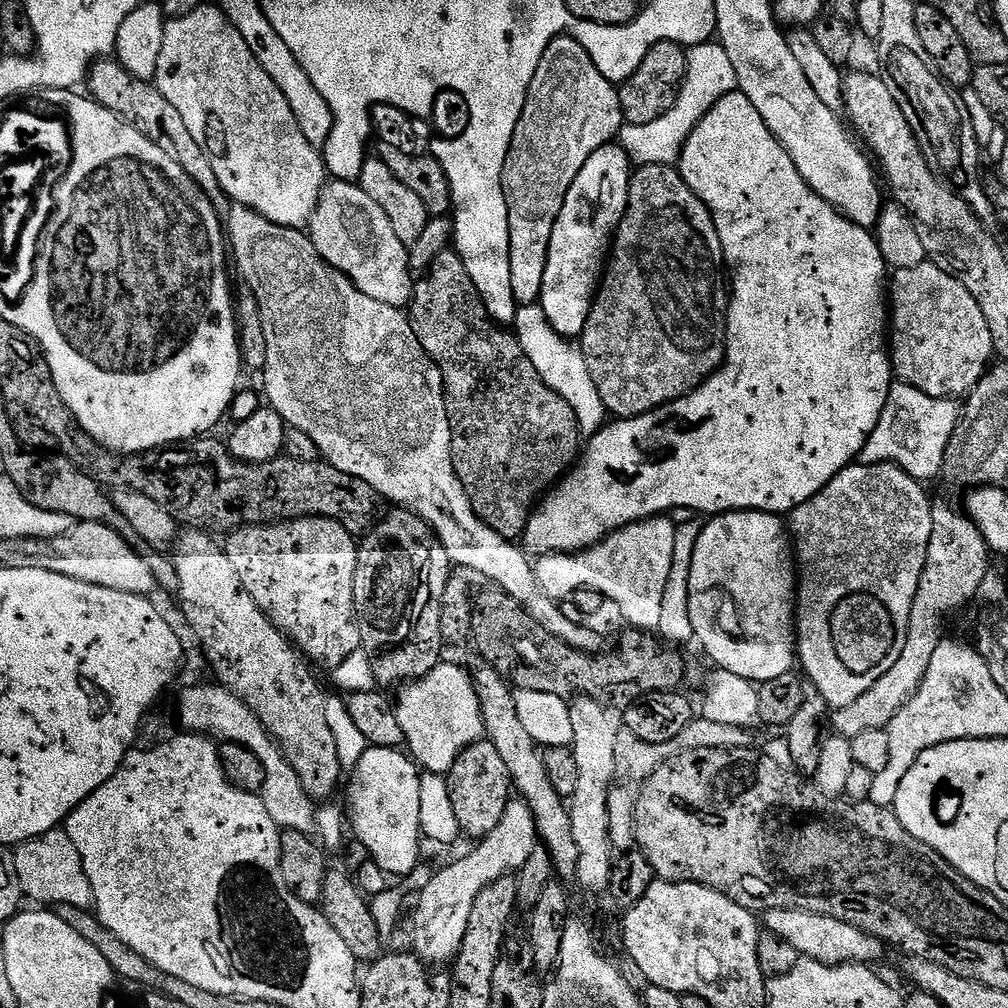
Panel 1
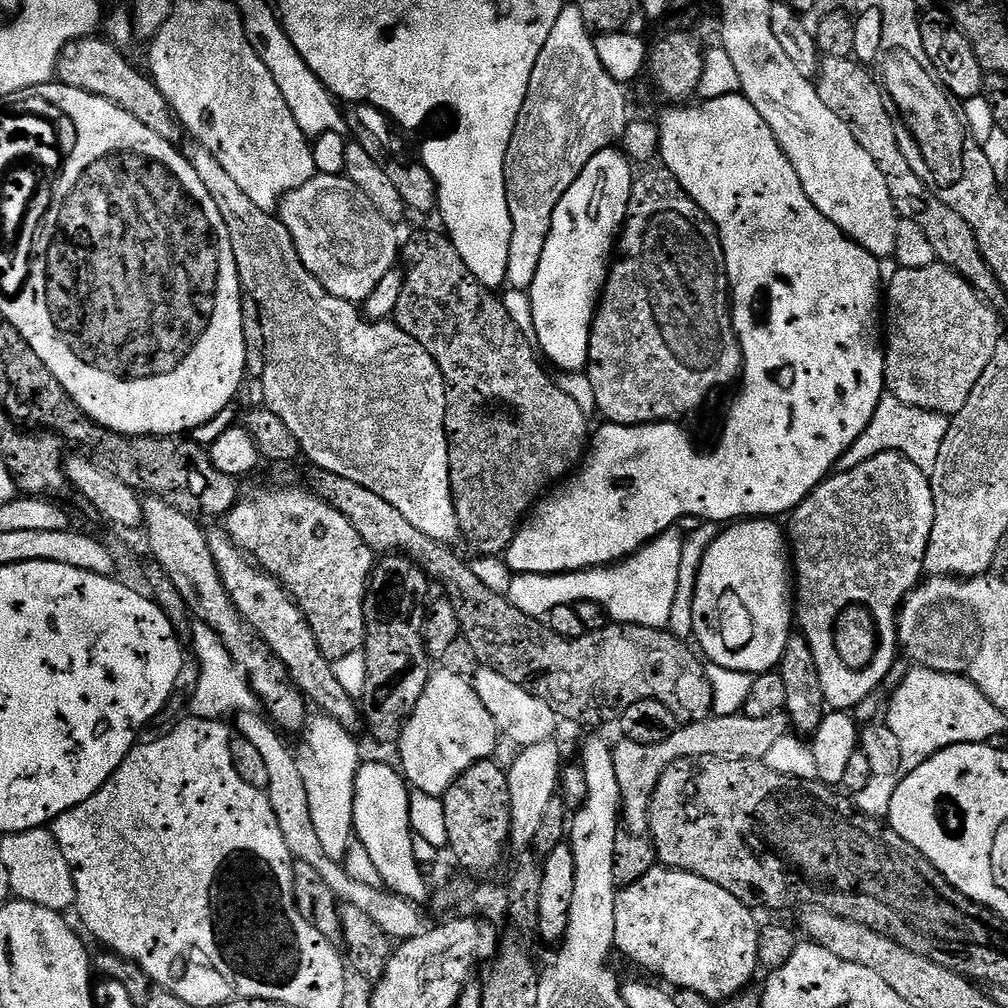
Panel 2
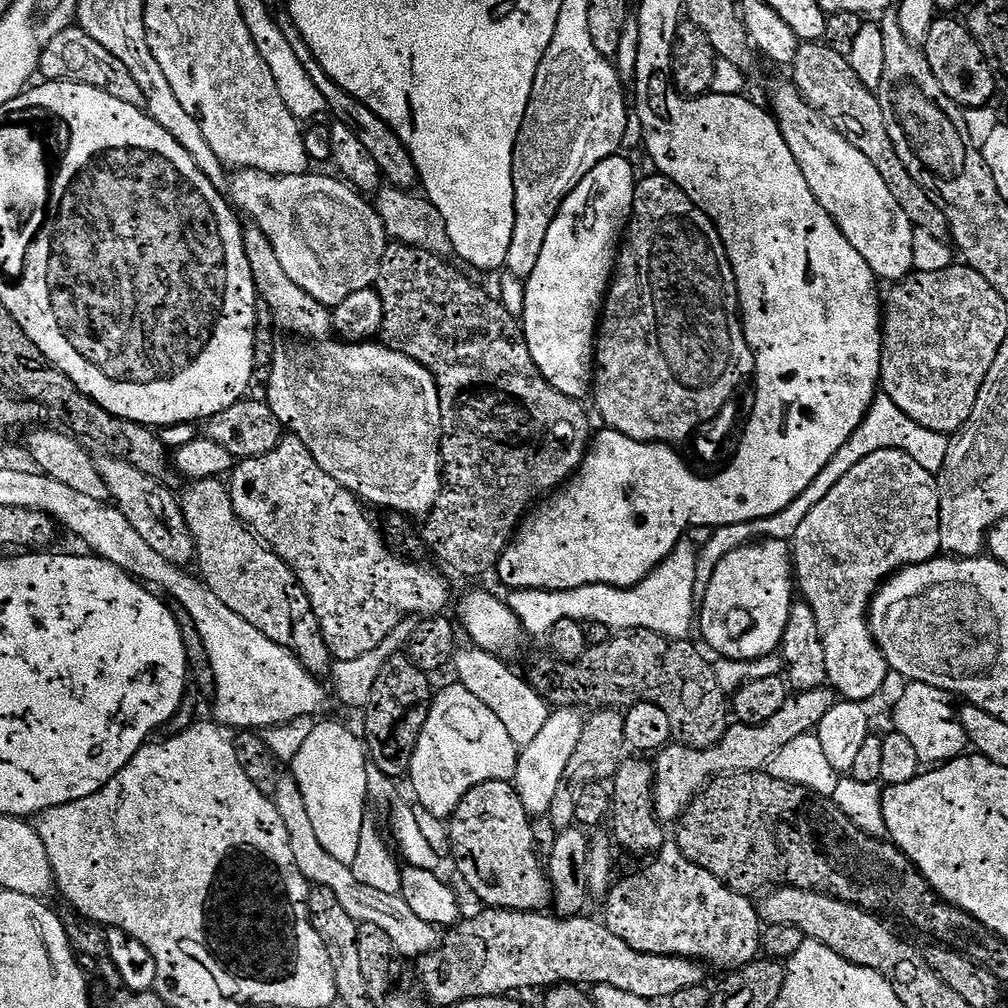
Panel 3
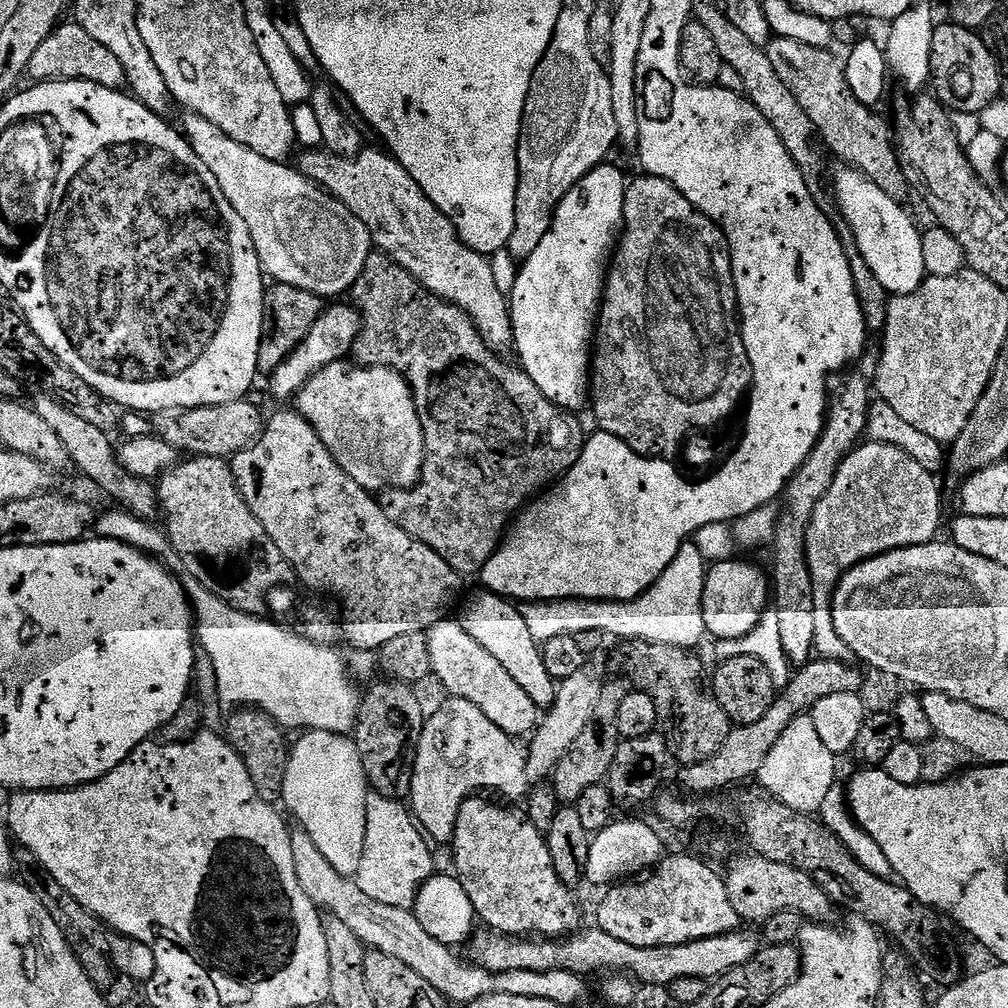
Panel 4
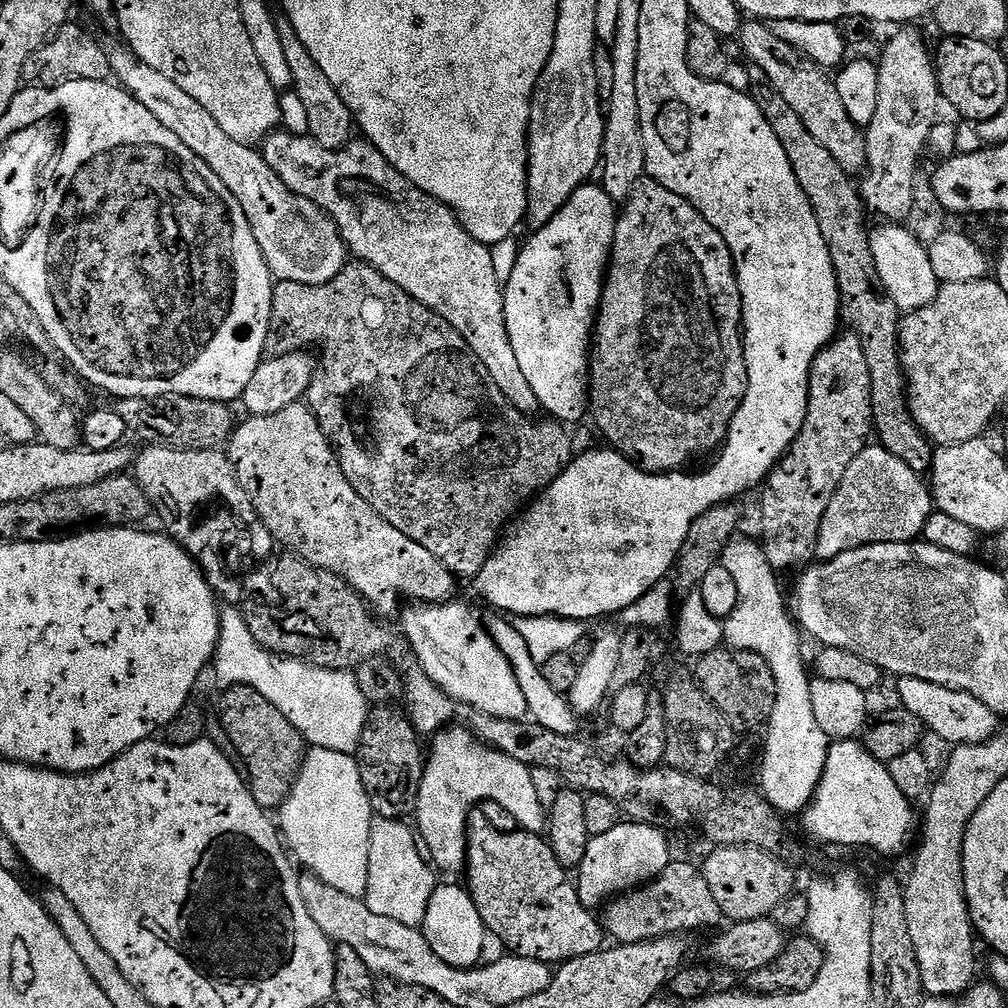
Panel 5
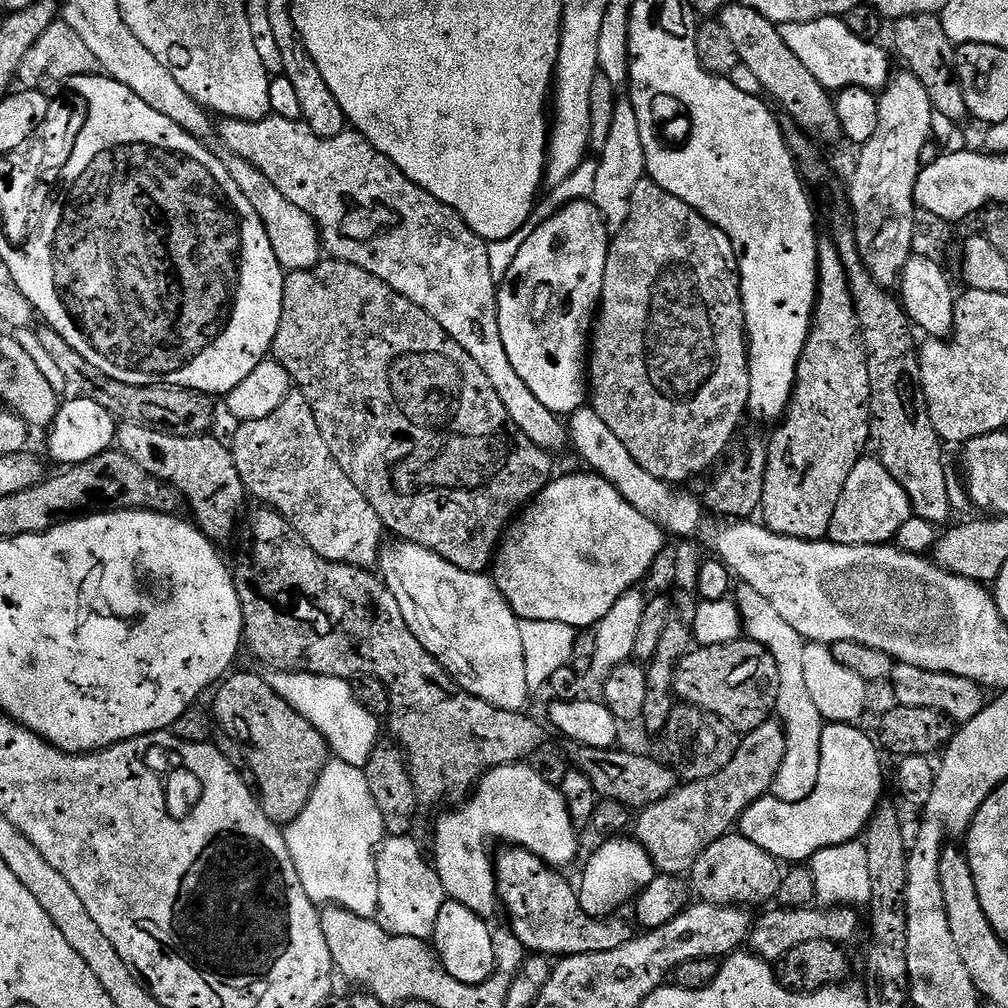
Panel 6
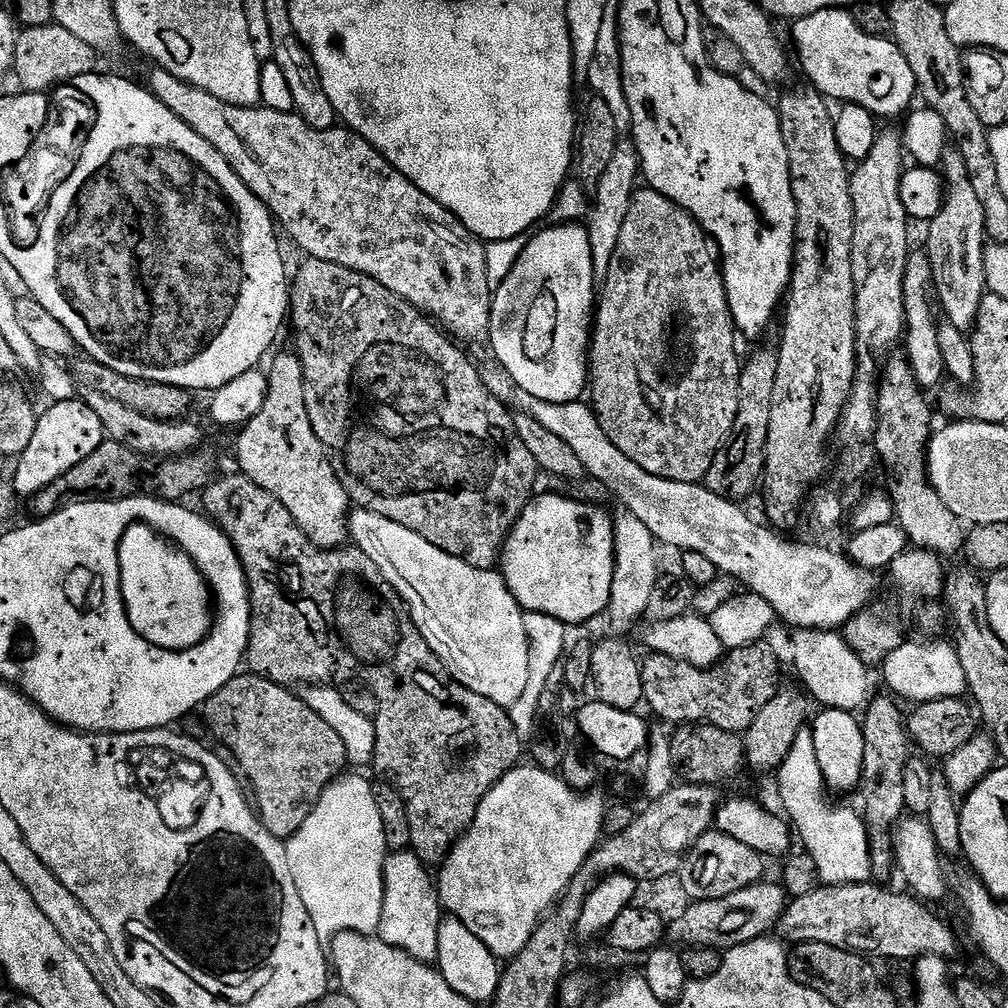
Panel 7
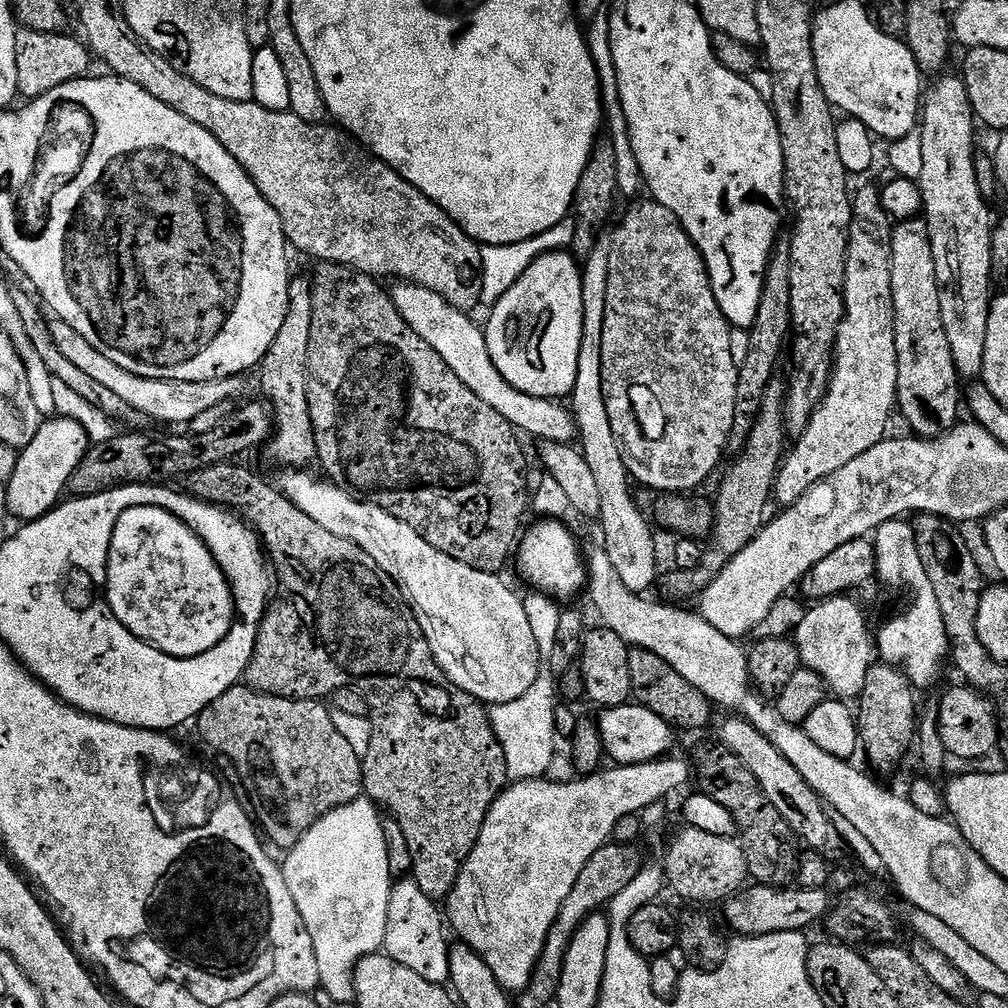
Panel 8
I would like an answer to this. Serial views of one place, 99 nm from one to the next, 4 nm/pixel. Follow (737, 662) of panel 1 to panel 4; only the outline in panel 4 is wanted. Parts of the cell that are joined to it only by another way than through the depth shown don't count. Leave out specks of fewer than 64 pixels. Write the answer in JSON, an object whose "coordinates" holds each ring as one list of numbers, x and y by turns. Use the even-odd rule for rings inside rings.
{"coordinates":[[738,559,721,560,707,569,701,614,707,635,716,640,738,639,750,634,770,604,769,577,765,573,763,576,754,565]]}

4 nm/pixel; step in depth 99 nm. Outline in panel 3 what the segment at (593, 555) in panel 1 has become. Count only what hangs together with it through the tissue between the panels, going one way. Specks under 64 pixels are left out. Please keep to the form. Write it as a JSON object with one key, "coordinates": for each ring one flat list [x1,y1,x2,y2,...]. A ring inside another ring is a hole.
{"coordinates":[[690,526,675,550,650,575,630,588,605,584,587,584,570,591,548,592,538,588,511,589,506,596,508,605,529,634,547,635,560,619,570,618,583,623,594,622,614,632,654,630,672,639,687,639,694,628,696,614,696,553,709,540,711,529]]}

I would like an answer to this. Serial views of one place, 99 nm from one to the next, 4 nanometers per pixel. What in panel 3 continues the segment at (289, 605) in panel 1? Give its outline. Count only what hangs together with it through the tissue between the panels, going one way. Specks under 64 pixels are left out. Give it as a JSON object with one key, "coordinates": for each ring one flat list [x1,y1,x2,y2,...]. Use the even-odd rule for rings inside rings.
{"coordinates":[[285,435,270,454,240,460,230,473,230,491,240,521,247,524,269,550,278,554,286,566,290,566,302,590,306,590,333,661,358,658,367,651,379,649,380,643,403,622,404,600,396,593,396,588,408,588,408,608,417,612,417,617,438,616,445,611,448,604,445,573,397,555,386,543,381,529,377,525,376,529,371,518,364,513,365,505,314,462,310,450,306,450,297,436]]}

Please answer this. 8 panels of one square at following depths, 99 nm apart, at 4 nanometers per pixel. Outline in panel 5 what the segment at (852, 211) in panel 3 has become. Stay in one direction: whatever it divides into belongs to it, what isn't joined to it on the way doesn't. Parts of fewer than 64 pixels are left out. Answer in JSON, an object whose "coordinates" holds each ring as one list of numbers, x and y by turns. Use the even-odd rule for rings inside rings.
{"coordinates":[[880,222,871,229,870,250,874,250,874,263,878,266,878,275,899,306,901,313,917,312,940,293,940,280,934,274,934,266,930,266,930,258,925,244,918,240,907,226,896,222]]}

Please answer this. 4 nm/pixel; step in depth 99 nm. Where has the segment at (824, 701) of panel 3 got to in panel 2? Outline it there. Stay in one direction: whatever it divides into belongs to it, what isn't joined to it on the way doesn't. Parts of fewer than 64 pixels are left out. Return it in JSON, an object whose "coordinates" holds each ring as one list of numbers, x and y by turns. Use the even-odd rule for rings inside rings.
{"coordinates":[[784,712,770,714,770,718,750,718,739,714,720,717,715,714,702,722,677,727,670,738,657,744,639,744,633,740,617,739,612,748,614,774,618,774,622,824,634,836,648,836,648,815,652,795,662,774,675,760,695,756,721,756,727,760,764,760,767,752,790,732,788,717]]}

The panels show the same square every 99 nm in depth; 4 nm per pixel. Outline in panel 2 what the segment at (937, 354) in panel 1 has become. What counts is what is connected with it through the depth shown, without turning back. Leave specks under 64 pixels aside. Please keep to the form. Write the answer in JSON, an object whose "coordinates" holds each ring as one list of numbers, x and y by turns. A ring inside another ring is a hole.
{"coordinates":[[937,262,922,270,897,267,892,281,886,284,886,343,884,350,884,383,887,391,906,406,953,417,974,390,978,378,990,366,994,350,1002,339,997,309,979,296,970,282,953,268]]}

